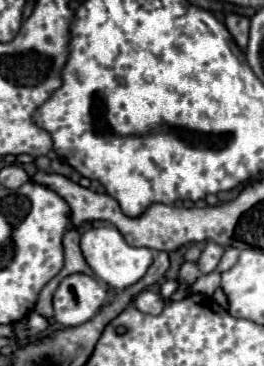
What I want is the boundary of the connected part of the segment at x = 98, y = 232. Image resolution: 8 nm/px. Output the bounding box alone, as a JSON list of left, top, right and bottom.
[81,227,153,289]

